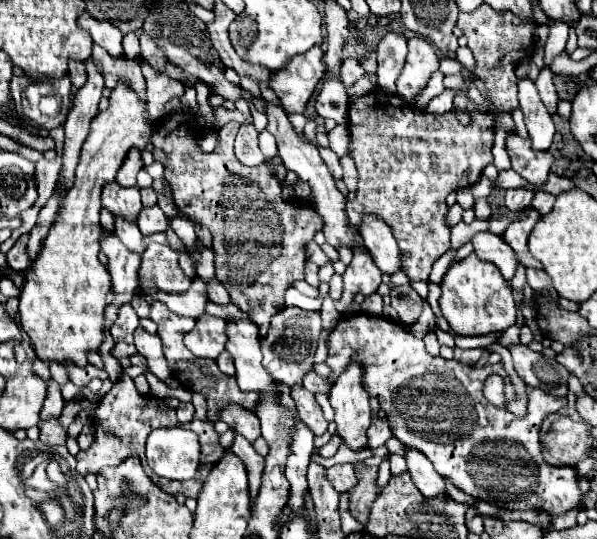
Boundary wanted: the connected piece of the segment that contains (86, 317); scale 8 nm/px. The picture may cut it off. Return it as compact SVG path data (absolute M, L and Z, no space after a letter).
M119 82L109 96L109 108L91 120L91 132L83 142L75 170L75 184L65 194L55 222L43 240L43 250L39 250L39 258L31 264L31 274L25 278L19 298L19 324L29 334L37 358L45 364L57 362L65 366L71 362L85 368L89 364L89 352L99 350L103 344L103 312L111 278L97 258L101 238L101 190L103 184L115 180L129 148L143 150L149 144L153 124L149 124L145 112L147 100L139 98L127 82Z

